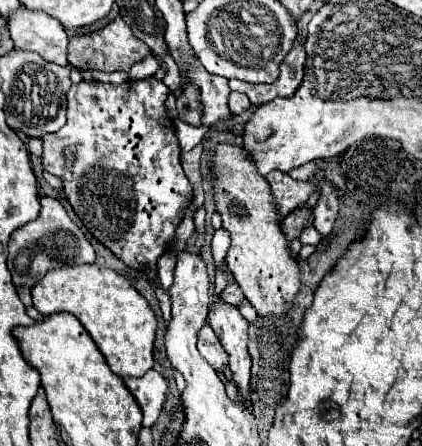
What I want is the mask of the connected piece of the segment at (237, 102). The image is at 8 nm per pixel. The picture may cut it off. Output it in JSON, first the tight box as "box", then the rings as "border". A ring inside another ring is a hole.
{"box":[229,92,251,116],"border":[[[231,92],[231,94],[229,94],[229,112],[231,112],[233,116],[245,112],[247,108],[251,108],[251,102],[249,102],[247,94],[241,94],[241,92]]]}

